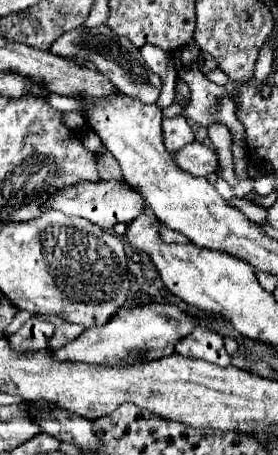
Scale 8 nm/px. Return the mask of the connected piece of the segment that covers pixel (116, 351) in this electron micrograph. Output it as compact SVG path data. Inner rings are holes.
M151 303L143 307L121 307L101 327L85 329L77 339L53 351L57 361L89 363L89 365L133 365L137 361L153 361L175 353L175 345L195 329L197 321L175 305Z

